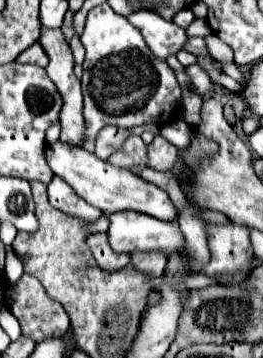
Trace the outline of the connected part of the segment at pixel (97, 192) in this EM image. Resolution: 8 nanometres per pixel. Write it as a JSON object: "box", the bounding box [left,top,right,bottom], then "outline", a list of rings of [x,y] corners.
{"box":[45,141,175,221],"outline":[[[59,141],[55,145],[47,145],[45,157],[55,175],[65,179],[75,189],[77,195],[81,195],[93,207],[101,209],[105,215],[111,215],[117,211],[139,211],[161,221],[175,219],[175,207],[169,195],[157,185],[151,185],[141,177],[133,175],[129,169],[113,167],[111,163],[97,159],[93,153],[85,149],[71,149],[69,145],[63,145]]]}

